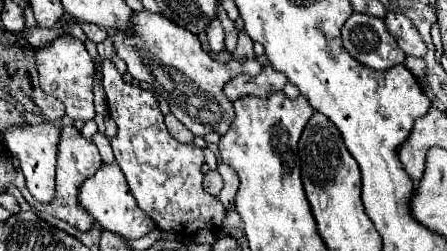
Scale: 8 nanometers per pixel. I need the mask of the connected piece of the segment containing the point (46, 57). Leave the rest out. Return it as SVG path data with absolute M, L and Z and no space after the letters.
M60 35L48 45L36 49L36 69L42 91L60 99L66 107L66 115L74 121L90 121L94 117L94 103L92 103L92 77L94 77L94 63L84 47L84 43L70 35Z

